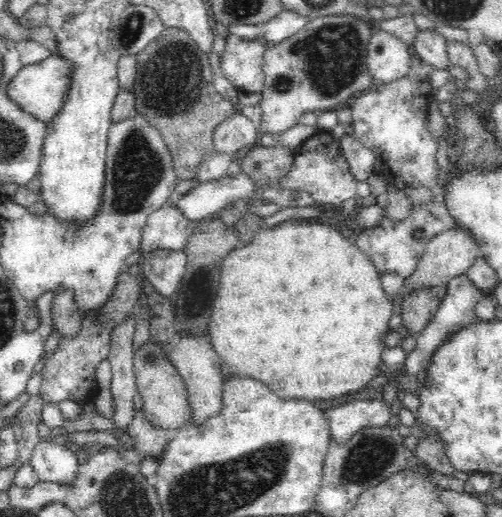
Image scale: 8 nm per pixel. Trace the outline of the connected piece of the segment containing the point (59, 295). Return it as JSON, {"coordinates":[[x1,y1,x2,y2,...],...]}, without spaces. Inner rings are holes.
{"coordinates":[[73,290,55,292,52,301,52,322,55,331,59,332,61,338,73,338,80,330,83,315,79,313,74,301]]}

